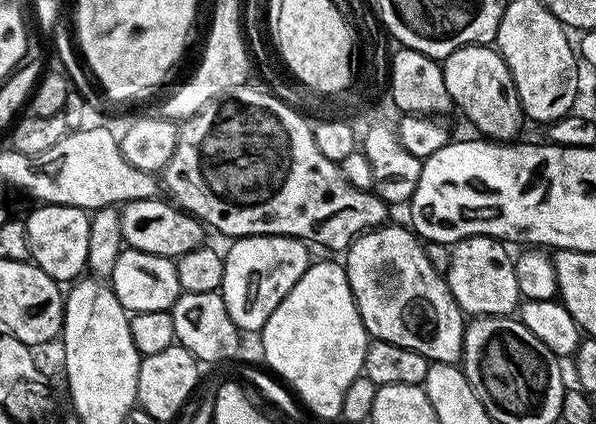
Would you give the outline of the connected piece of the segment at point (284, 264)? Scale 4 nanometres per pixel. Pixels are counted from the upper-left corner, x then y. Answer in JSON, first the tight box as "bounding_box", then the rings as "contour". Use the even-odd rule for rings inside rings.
{"bounding_box":[220,235,310,333],"contour":[[[245,235],[231,240],[228,251],[223,252],[224,276],[220,294],[230,309],[230,317],[241,332],[259,333],[274,309],[298,285],[302,273],[310,266],[309,244],[303,239],[285,235]]]}

